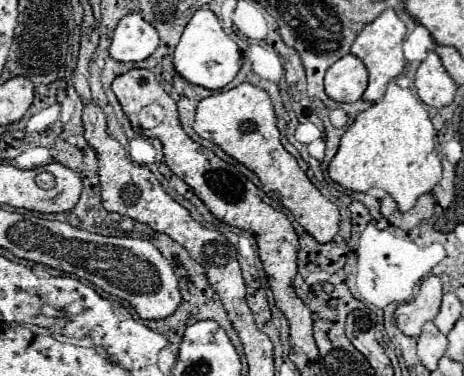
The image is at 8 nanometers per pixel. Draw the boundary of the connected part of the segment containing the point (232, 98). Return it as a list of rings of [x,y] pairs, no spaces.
[[[242,83],[234,89],[220,91],[198,103],[196,109],[196,133],[216,143],[226,155],[234,157],[246,169],[258,175],[266,195],[274,195],[282,207],[286,207],[294,219],[318,241],[330,243],[338,233],[340,213],[338,207],[322,197],[322,193],[310,183],[298,161],[282,147],[280,131],[276,127],[276,113],[268,93],[250,83]]]

